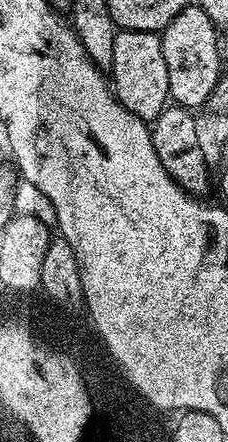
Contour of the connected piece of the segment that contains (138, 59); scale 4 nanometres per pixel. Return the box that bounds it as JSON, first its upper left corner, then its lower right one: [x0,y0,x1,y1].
[108,30,168,121]

